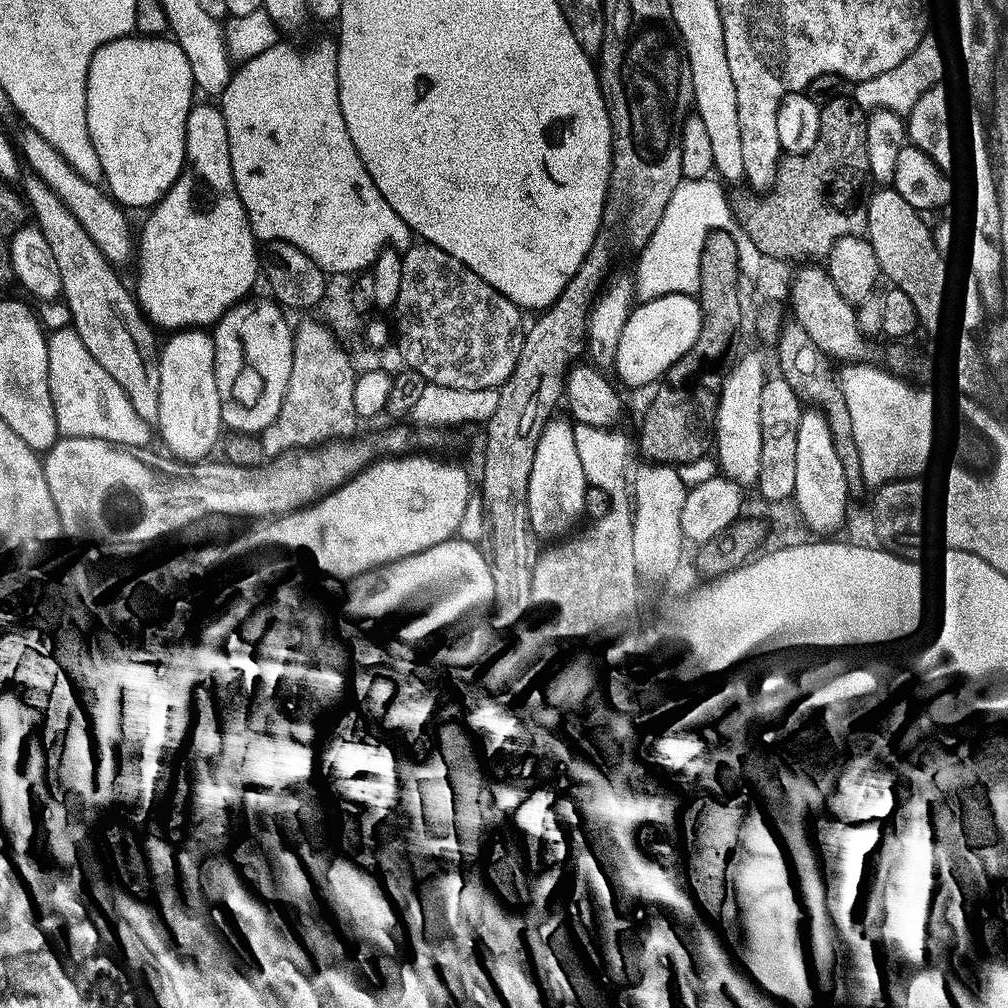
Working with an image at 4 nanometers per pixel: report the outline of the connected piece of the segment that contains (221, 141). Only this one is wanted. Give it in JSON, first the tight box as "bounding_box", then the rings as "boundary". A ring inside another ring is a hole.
{"bounding_box":[138,104,262,330],"boundary":[[[204,104],[193,107],[188,119],[188,154],[184,171],[180,173],[180,180],[165,194],[163,200],[151,209],[148,221],[144,224],[144,233],[138,236],[138,262],[140,258],[140,292],[138,291],[138,303],[145,316],[157,329],[172,328],[168,330],[202,330],[209,326],[215,326],[232,308],[241,302],[247,301],[252,292],[252,287],[262,280],[262,264],[260,268],[260,252],[256,234],[252,230],[252,223],[248,220],[248,212],[244,209],[242,198],[236,189],[236,179],[232,169],[232,151],[230,150],[230,134],[226,126],[226,118],[219,107],[211,108]]]}

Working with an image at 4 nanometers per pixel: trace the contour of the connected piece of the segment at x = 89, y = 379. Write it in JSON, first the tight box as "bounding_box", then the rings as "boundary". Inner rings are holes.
{"bounding_box":[49,328,148,449],"boundary":[[[72,328],[49,337],[51,394],[59,427],[66,432],[113,444],[115,447],[140,449],[148,442],[147,421],[134,410],[132,400],[115,378],[86,348]]]}

